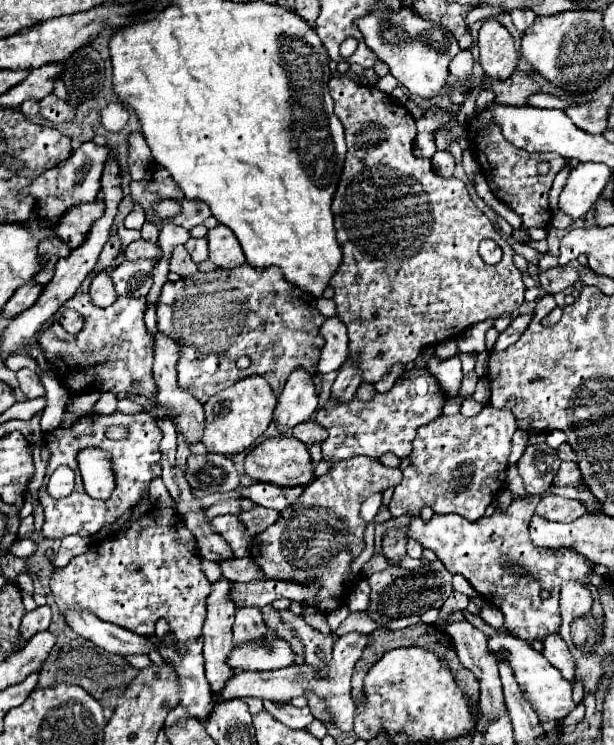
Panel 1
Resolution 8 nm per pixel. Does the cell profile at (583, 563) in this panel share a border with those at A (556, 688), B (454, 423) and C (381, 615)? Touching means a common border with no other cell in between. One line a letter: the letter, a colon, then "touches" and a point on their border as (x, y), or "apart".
A: touches (518, 637)
B: touches (460, 516)
C: touches (445, 566)

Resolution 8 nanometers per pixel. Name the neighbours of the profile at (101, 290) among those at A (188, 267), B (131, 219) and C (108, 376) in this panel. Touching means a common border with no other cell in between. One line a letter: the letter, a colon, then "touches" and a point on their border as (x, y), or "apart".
A: apart
B: apart
C: touches (93, 301)

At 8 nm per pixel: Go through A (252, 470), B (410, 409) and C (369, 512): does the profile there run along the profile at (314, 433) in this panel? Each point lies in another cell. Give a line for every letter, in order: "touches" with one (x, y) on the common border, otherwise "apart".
A: touches (299, 440)
B: touches (326, 437)
C: apart

